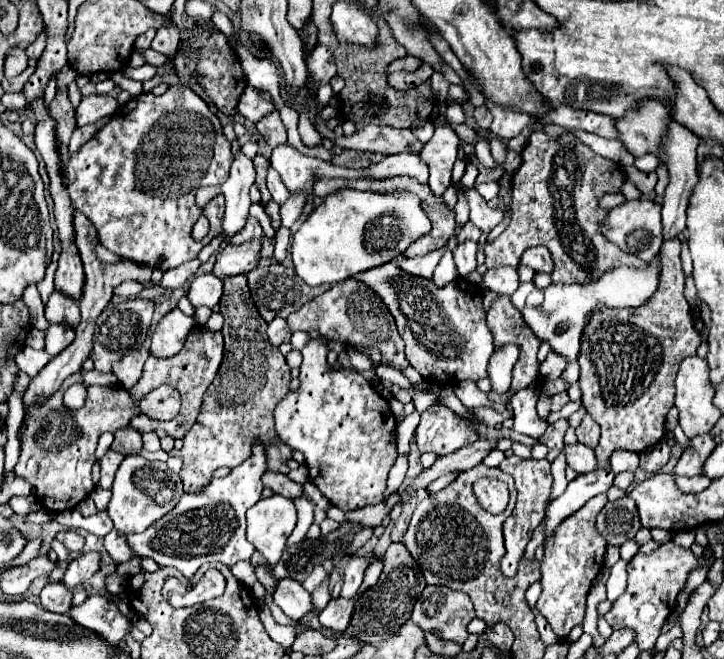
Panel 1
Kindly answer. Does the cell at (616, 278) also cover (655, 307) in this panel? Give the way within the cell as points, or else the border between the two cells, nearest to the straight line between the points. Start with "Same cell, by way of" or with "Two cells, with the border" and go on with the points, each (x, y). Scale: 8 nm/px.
Two cells, with the border (586, 324), (588, 316), (600, 306), (635, 308), (640, 307), (640, 304), (646, 303), (658, 287), (660, 273), (659, 257)

